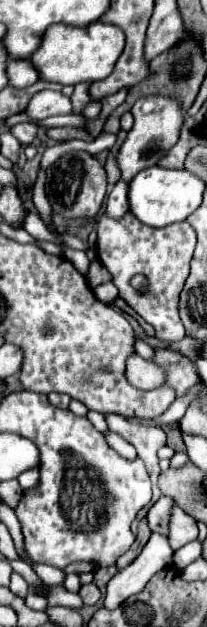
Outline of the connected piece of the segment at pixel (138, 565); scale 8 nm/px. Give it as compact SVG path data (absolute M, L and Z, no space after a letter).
M153 533L139 557L125 569L117 571L111 581L107 583L107 597L105 597L105 607L115 609L119 607L129 595L139 593L147 581L159 573L159 569L165 569L171 565L173 549L167 543L167 537L161 533Z

